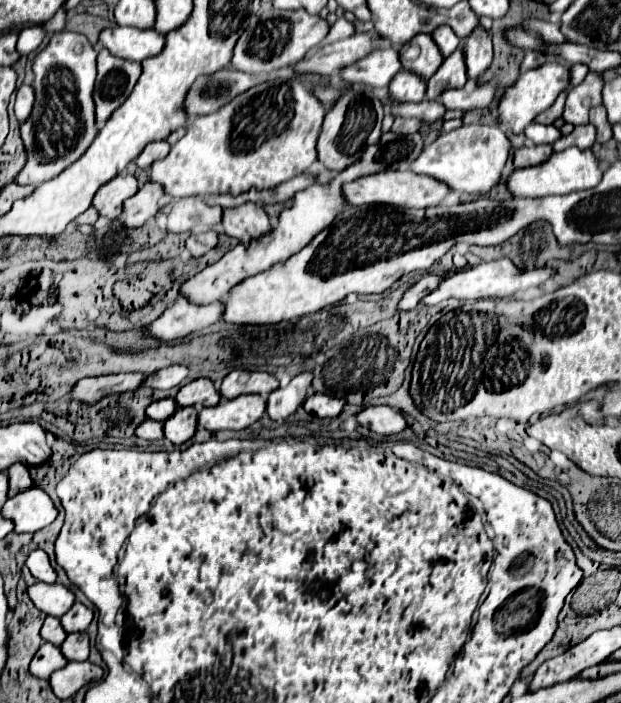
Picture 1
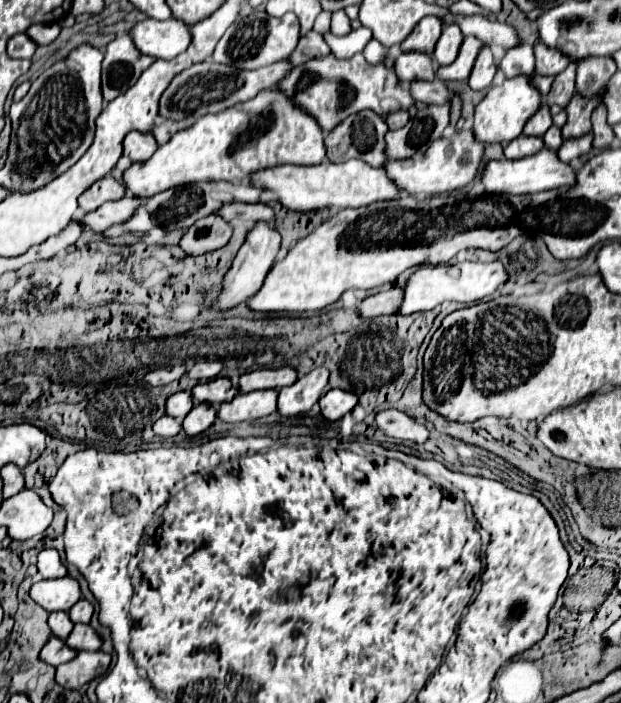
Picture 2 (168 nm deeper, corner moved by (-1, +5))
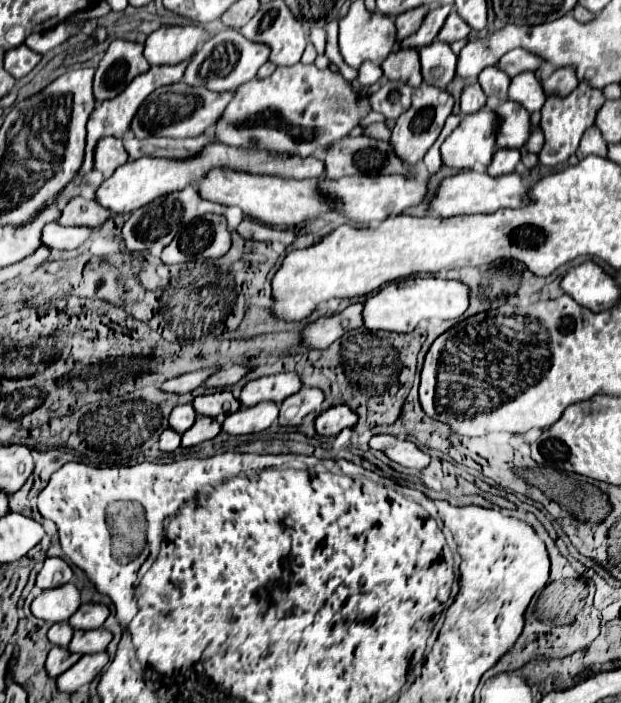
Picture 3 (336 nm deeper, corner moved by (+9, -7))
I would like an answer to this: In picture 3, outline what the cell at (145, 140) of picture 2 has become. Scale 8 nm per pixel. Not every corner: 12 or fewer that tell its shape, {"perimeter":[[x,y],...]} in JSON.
{"perimeter":[[102,137],[94,147],[94,169],[110,177],[124,165],[122,139]]}

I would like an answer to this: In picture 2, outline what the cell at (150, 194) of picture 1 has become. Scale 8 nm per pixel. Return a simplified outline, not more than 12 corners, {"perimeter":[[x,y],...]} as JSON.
{"perimeter":[[124,195],[78,217],[96,233],[126,223],[144,199]]}

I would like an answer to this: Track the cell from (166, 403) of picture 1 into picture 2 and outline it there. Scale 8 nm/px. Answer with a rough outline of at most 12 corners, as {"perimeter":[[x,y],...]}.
{"perimeter":[[190,391],[166,399],[166,415],[184,419],[192,409]]}

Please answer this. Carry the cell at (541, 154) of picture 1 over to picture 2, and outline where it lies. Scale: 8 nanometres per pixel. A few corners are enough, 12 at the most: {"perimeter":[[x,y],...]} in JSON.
{"perimeter":[[516,137],[504,147],[506,159],[520,159],[544,149],[542,137]]}

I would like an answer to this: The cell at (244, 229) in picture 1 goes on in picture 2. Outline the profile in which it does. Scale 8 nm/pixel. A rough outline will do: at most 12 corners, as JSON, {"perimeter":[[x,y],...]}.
{"perimeter":[[258,221],[210,309],[250,299],[280,249],[272,221]]}

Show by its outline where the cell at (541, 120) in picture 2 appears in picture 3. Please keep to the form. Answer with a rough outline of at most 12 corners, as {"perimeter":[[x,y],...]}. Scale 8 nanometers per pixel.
{"perimeter":[[510,99],[496,107],[496,147],[520,149],[530,113]]}

